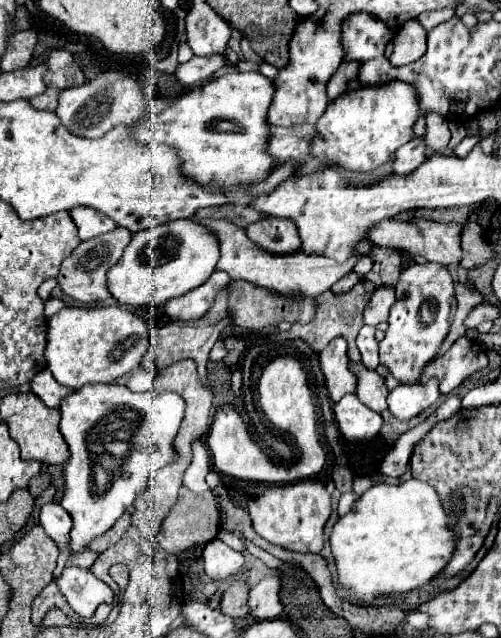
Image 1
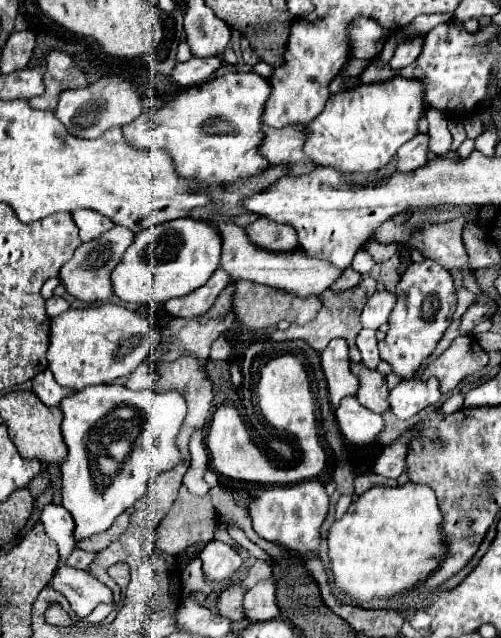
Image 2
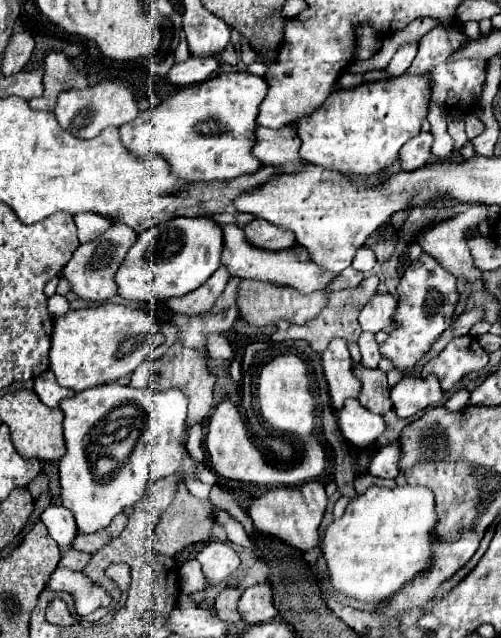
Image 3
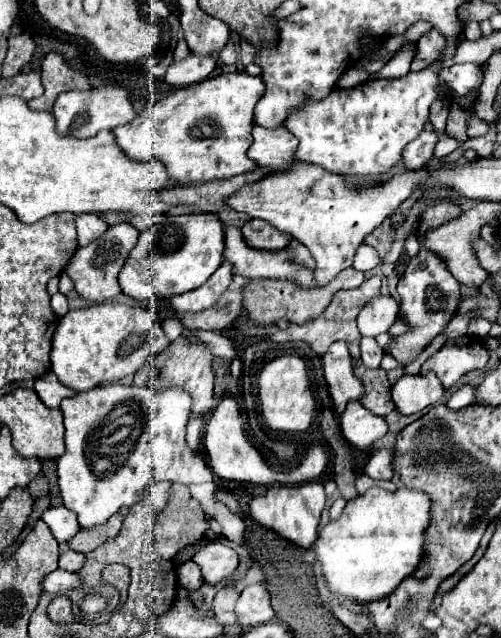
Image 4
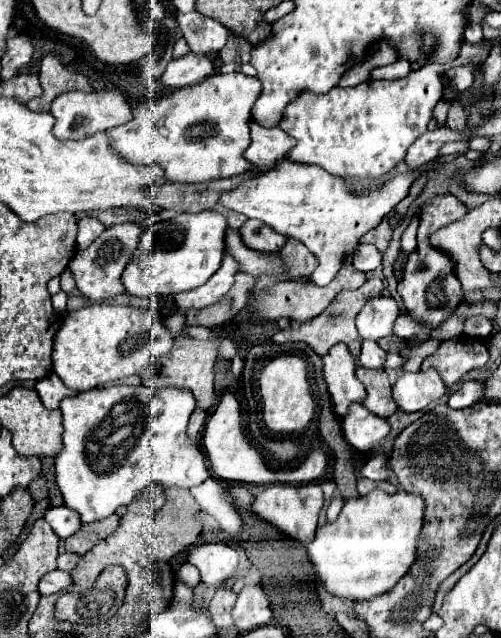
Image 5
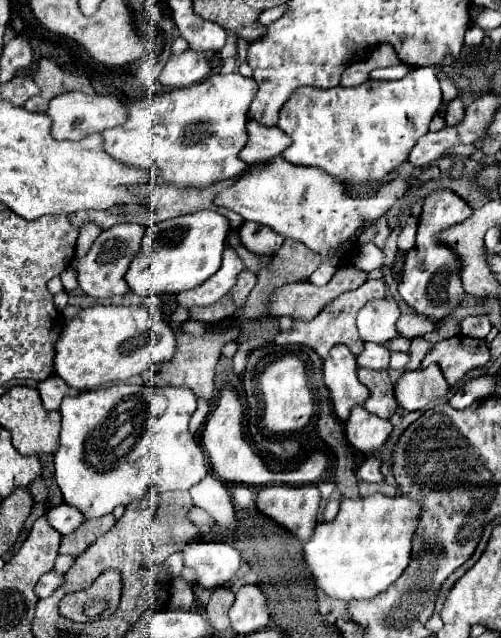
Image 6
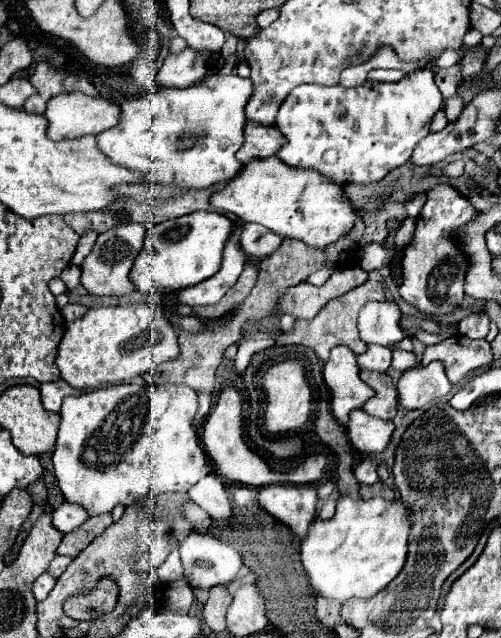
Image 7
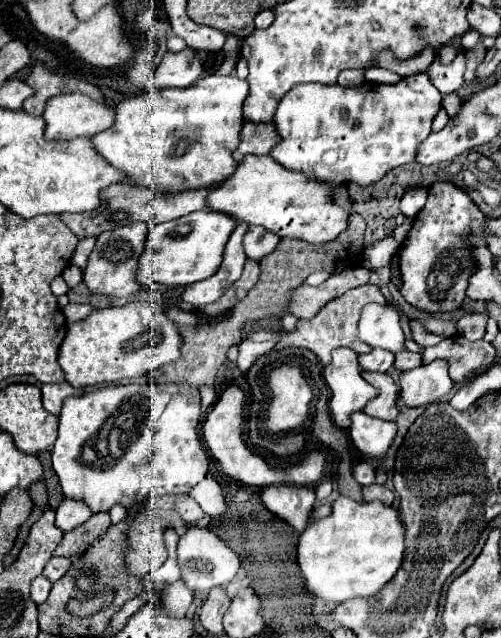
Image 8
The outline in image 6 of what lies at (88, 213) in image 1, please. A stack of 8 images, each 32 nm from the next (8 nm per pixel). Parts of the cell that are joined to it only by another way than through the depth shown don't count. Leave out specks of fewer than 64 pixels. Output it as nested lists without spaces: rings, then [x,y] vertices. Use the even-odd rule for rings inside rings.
[[[86,224],[82,230],[80,230],[80,238],[78,238],[78,246],[76,246],[76,256],[74,258],[80,258],[80,256],[86,256],[88,248],[92,246],[92,242],[98,238],[100,234],[100,228],[96,224]]]

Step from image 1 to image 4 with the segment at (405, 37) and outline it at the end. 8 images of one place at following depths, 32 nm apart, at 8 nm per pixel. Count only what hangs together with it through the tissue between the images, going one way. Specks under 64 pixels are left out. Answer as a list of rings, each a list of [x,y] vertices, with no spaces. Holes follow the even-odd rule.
[[[404,46],[400,48],[394,58],[376,72],[378,78],[402,78],[404,74],[410,72],[410,62],[412,62],[412,48]]]

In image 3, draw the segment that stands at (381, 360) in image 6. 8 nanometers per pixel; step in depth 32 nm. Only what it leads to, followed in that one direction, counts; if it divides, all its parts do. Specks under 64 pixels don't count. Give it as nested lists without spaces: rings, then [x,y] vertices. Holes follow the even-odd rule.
[[[364,332],[358,340],[358,346],[360,346],[360,352],[362,352],[362,364],[366,368],[378,368],[378,362],[382,360],[382,356],[380,356],[380,348],[378,348],[374,336]]]

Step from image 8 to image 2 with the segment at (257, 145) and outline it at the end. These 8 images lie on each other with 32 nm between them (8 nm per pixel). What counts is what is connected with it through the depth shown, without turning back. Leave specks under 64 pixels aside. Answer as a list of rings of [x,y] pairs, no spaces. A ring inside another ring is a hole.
[[[300,124],[284,128],[264,128],[258,152],[270,164],[276,166],[282,164],[288,166],[290,174],[300,174],[316,166],[302,154],[302,146],[304,146],[304,128]]]

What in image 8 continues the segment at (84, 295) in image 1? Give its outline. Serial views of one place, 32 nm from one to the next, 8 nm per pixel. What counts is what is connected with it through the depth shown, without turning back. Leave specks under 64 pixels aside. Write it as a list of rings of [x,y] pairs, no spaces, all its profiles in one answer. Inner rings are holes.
[[[132,222],[126,226],[114,228],[110,232],[104,232],[96,238],[96,246],[88,258],[88,264],[82,276],[82,282],[90,288],[90,292],[116,296],[116,298],[128,298],[142,292],[136,280],[136,268],[138,268],[140,256],[144,254],[144,240],[148,240],[148,232],[150,232],[150,224]]]

